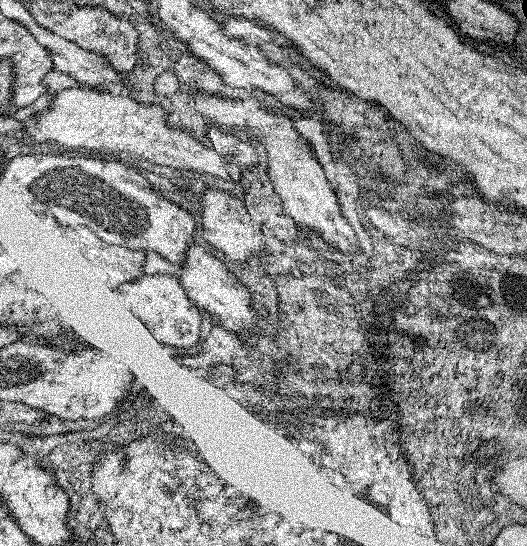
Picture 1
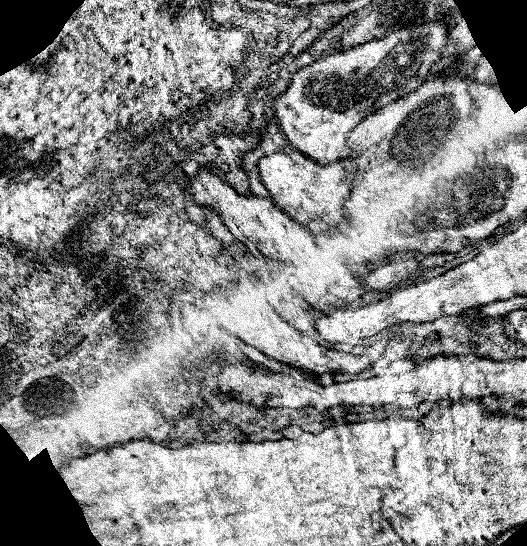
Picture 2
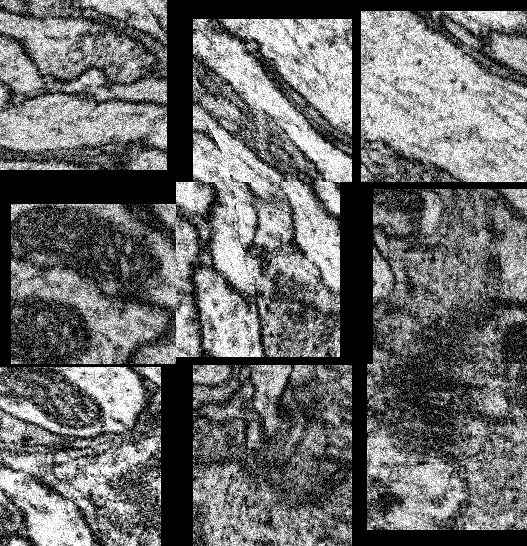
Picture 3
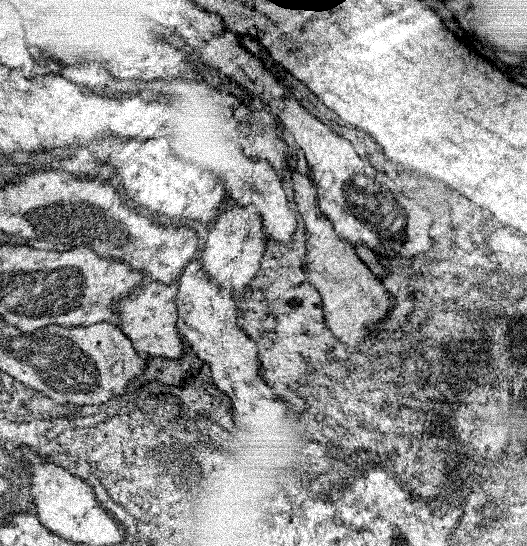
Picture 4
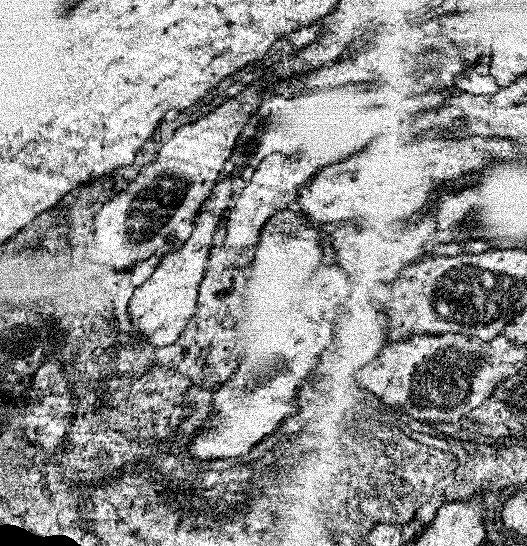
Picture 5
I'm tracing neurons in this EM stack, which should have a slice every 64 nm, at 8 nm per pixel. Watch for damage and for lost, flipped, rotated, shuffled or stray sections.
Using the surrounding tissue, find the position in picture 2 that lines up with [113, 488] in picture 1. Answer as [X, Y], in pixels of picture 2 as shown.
[223, 38]

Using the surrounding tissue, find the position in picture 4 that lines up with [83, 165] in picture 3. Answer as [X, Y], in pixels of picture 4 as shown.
[105, 175]

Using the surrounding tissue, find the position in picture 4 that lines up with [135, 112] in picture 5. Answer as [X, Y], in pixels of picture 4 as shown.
[394, 128]

